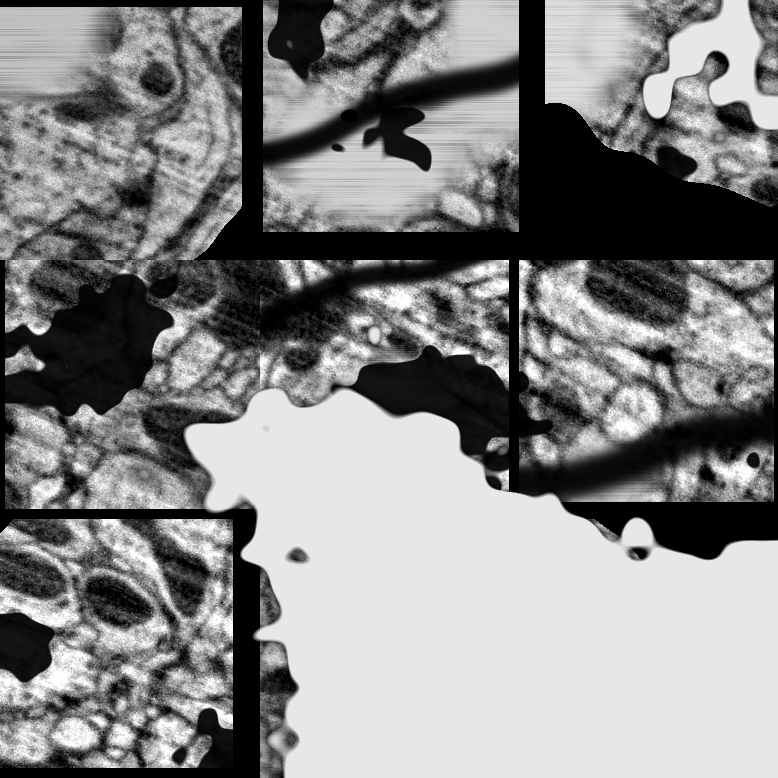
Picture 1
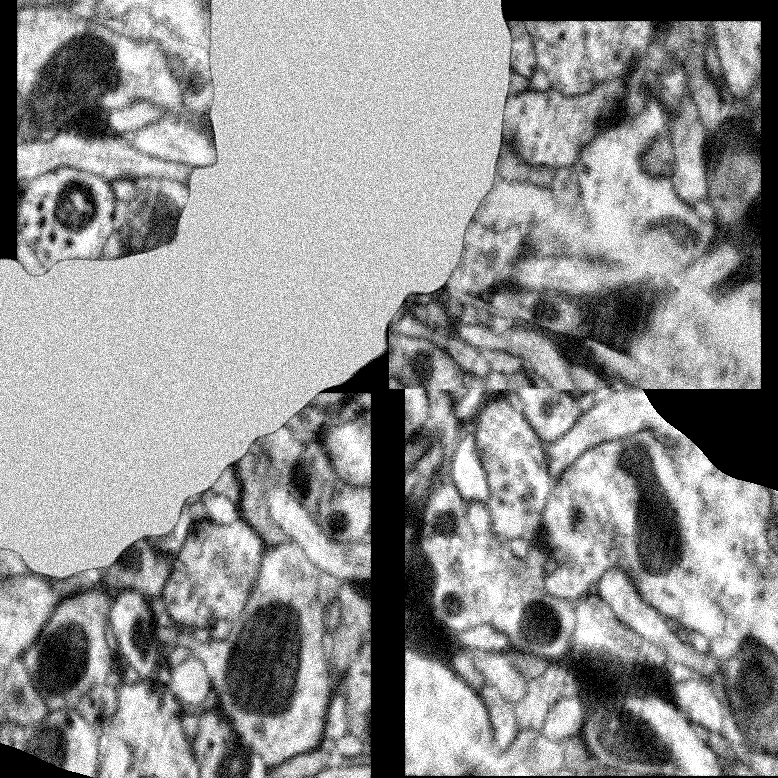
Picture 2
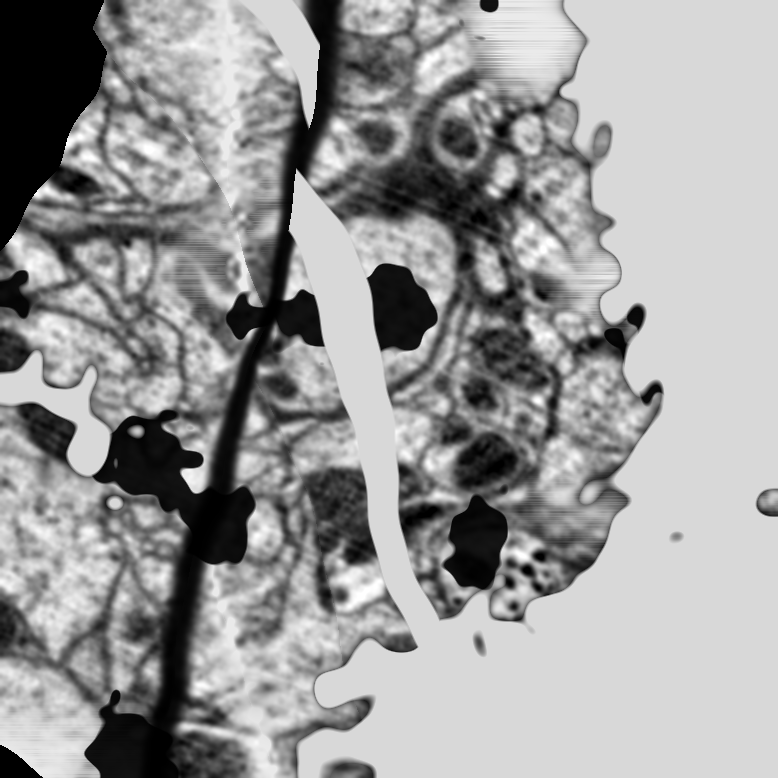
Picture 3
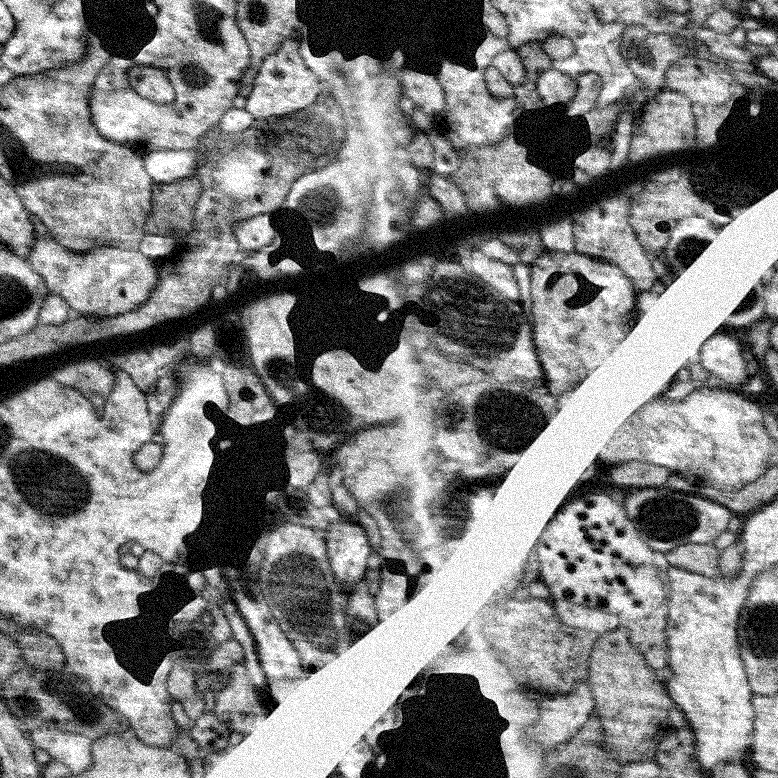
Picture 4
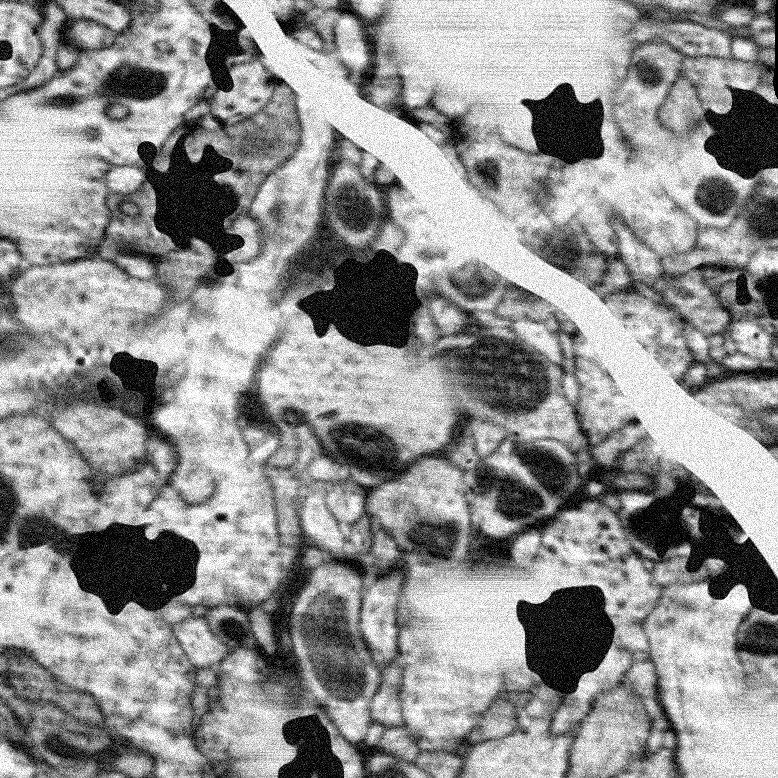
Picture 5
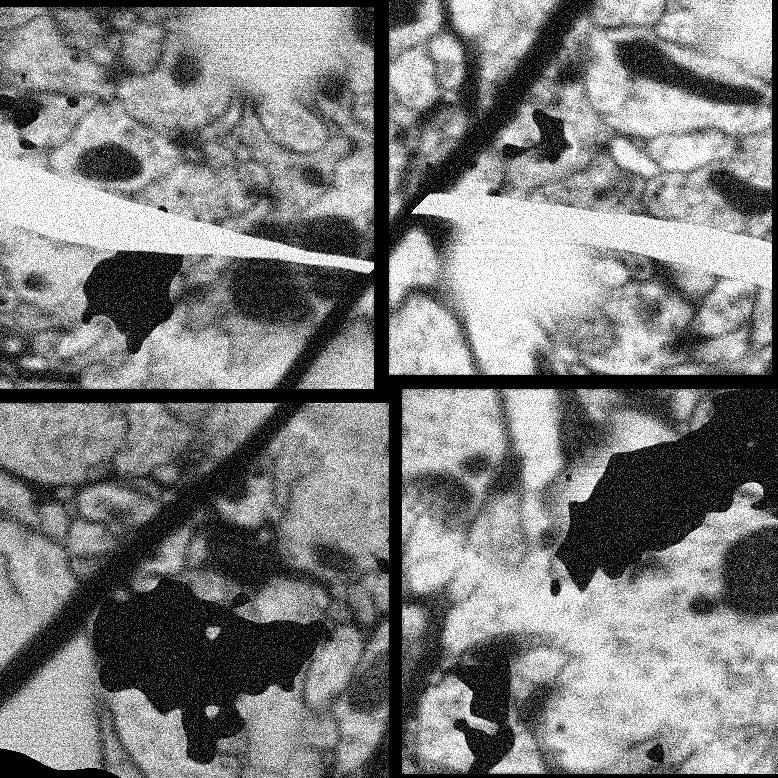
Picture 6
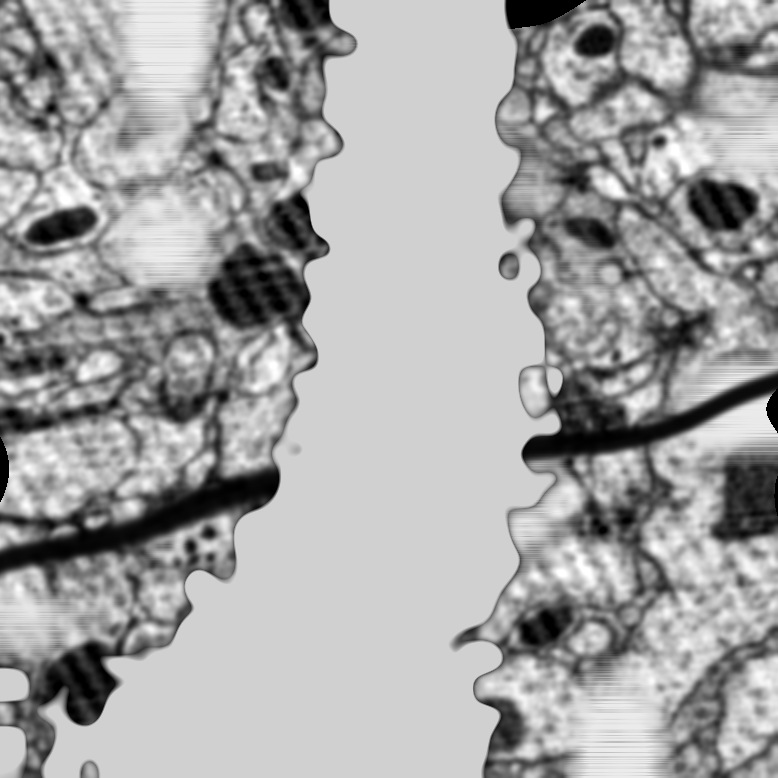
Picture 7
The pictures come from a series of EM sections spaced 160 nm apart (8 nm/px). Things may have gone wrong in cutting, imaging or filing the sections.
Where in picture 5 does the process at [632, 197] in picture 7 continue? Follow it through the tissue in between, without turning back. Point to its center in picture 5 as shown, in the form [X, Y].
[120, 180]

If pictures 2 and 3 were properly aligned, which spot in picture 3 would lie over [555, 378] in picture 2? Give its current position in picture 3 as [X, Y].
[498, 211]

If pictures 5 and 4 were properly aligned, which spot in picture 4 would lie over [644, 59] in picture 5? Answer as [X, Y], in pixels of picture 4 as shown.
[641, 68]

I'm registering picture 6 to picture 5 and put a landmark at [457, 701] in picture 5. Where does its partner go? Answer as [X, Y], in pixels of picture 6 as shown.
[248, 700]

